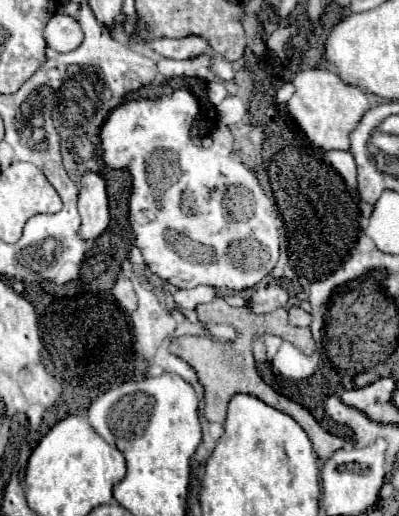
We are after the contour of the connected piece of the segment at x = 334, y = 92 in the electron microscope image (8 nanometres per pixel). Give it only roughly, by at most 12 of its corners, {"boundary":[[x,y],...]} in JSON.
{"boundary":[[328,69],[300,71],[286,103],[308,139],[350,149],[372,107]]}

